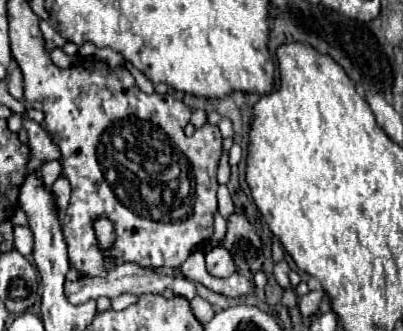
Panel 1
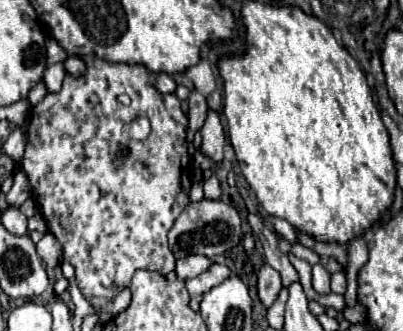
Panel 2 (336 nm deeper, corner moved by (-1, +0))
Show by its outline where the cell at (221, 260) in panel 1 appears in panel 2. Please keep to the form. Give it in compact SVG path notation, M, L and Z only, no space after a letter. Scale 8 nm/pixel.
M188 255L188 257L176 261L174 273L178 275L178 279L190 279L190 277L204 273L210 265L212 265L212 261L204 255Z

